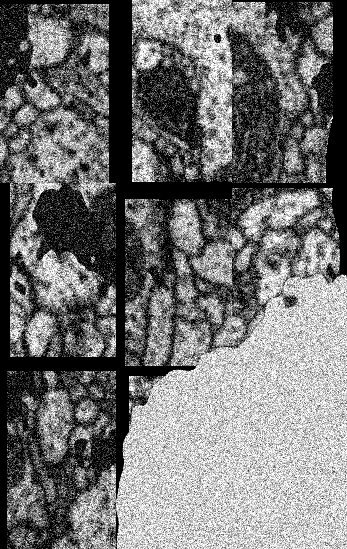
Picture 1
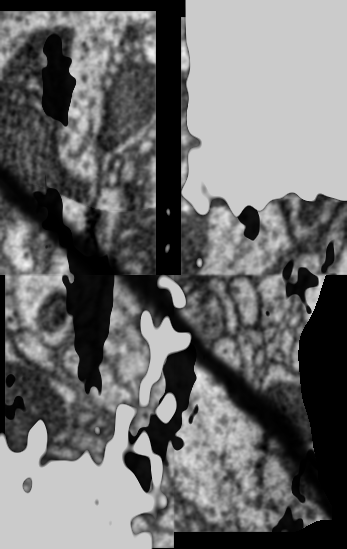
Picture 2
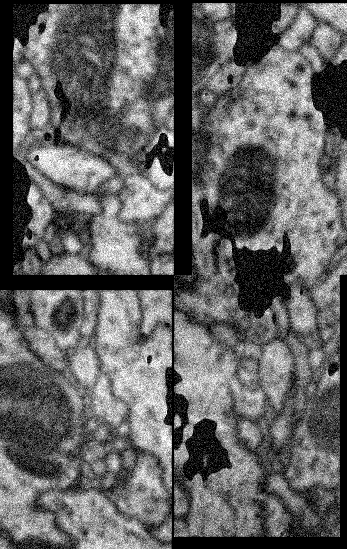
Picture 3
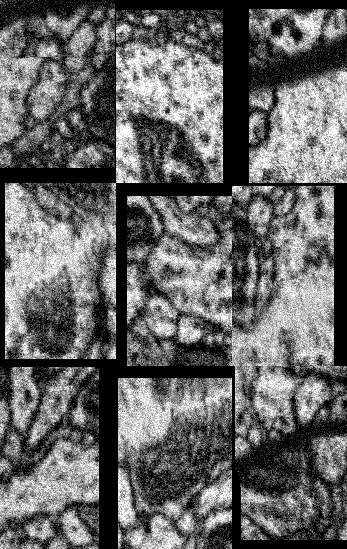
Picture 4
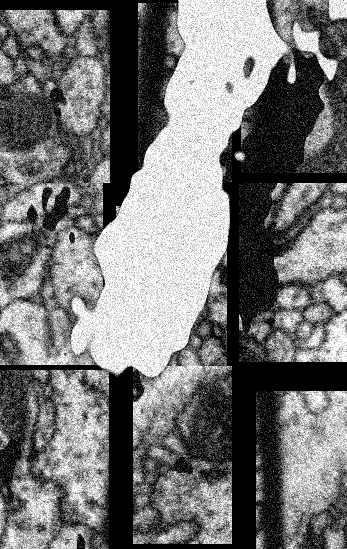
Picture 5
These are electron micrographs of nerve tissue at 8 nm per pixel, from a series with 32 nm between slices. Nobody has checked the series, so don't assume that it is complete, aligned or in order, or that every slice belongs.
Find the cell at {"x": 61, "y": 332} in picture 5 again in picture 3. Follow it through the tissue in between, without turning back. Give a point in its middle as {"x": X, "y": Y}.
{"x": 29, "y": 263}

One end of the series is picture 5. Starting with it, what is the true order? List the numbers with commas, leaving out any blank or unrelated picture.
5, 4, 1, 2, 3

